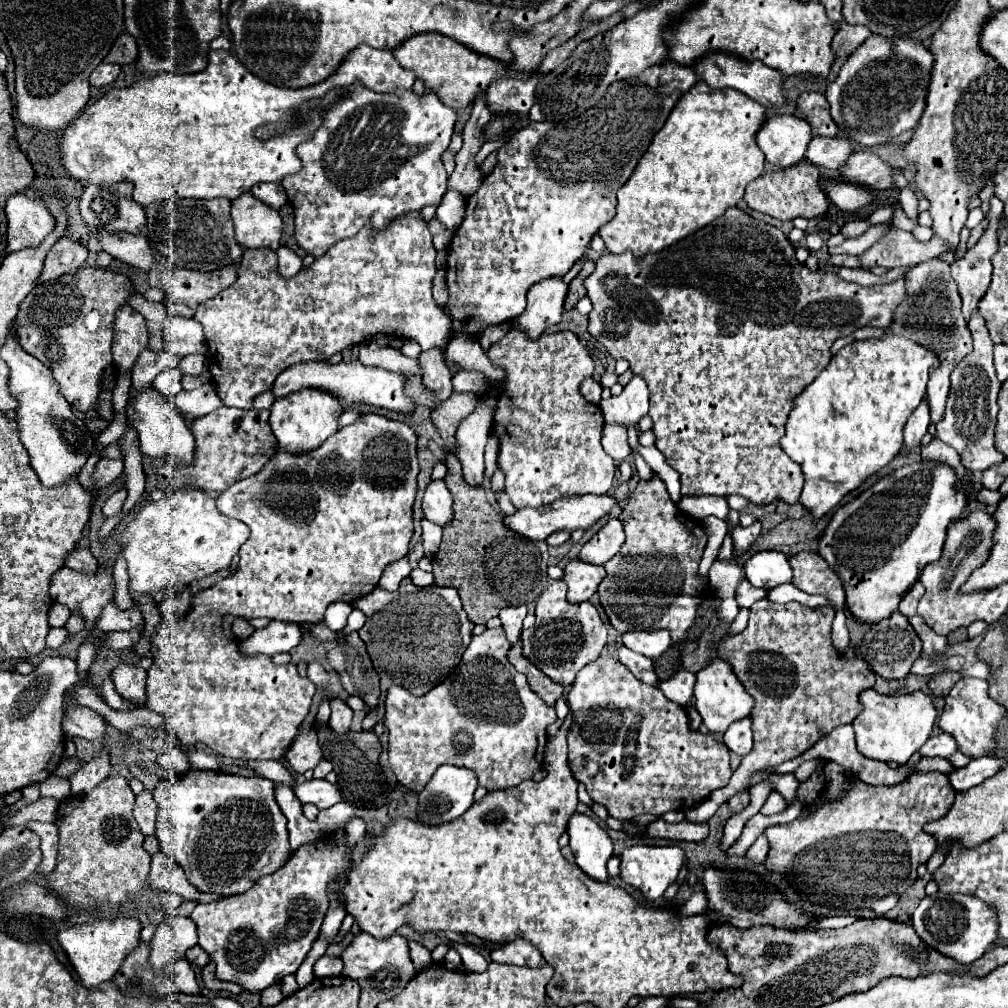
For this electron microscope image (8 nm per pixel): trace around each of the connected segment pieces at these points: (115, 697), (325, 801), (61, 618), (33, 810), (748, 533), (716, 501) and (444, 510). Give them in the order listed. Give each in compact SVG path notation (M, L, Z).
M108 676L102 684L102 695L105 702L115 710L130 712L136 708L132 708L130 704L126 704L115 690L111 676Z
M326 778L298 784L294 788L294 794L298 796L298 800L302 804L310 802L310 804L318 806L320 810L322 808L330 808L330 806L334 806L334 804L338 804L338 802L344 800L344 794L342 794L340 786L336 782L328 782Z
M56 602L56 604L50 608L50 616L48 616L50 626L64 626L66 620L68 620L68 616L70 616L70 608Z
M40 798L38 802L24 806L16 812L16 816L8 822L8 826L24 826L28 820L42 820L42 822L54 822L56 818L58 802L54 798Z
M754 522L754 524L748 526L748 528L742 528L742 526L730 526L730 528L732 528L732 532L734 532L734 546L736 546L738 552L748 550L750 544L758 538L758 532L762 530L760 522Z
M682 496L676 506L678 506L678 510L688 512L696 518L718 516L718 518L726 520L726 516L728 516L726 498L722 498L722 496Z
M432 480L428 484L422 498L422 510L424 516L438 526L448 524L448 520L452 520L452 496L442 480Z

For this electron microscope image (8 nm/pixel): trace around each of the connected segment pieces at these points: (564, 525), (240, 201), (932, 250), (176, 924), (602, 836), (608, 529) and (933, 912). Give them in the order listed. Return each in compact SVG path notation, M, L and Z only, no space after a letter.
M584 494L584 496L566 496L560 498L552 504L540 506L540 508L524 508L516 510L514 516L506 516L506 526L512 528L514 532L520 532L522 536L528 536L530 540L546 540L550 534L564 530L564 532L576 532L576 530L588 530L594 526L602 516L610 514L610 510L618 506L618 498L612 494L604 496L594 496L594 494Z
M252 194L232 200L230 216L234 222L234 236L242 248L270 248L278 250L282 234L282 218L276 210L256 200Z
M892 228L882 240L878 240L870 250L860 254L858 258L862 268L870 268L870 266L884 266L884 268L910 266L912 268L942 252L946 252L944 242L936 236L928 242L918 242L912 236L912 232Z
M166 916L152 938L150 964L154 968L164 968L184 952L198 944L196 924L188 916Z
M574 812L566 828L576 864L594 880L606 882L606 862L612 856L612 840L608 832L586 814Z
M612 518L608 524L580 550L580 560L590 564L604 564L608 558L616 556L624 544L624 528L620 520Z
M936 892L934 896L926 896L920 906L912 914L912 926L916 934L940 954L954 958L958 964L972 964L976 962L986 948L998 938L996 936L996 914L992 908L986 908L984 902L976 900L974 896L948 896Z

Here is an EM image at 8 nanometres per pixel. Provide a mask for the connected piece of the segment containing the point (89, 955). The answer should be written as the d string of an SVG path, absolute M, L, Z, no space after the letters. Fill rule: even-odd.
M118 916L112 920L102 918L90 924L70 926L68 930L58 934L58 942L66 950L74 970L80 976L80 982L90 988L110 980L118 972L126 954L130 954L134 948L140 946L140 930L142 930L142 924L138 918L130 918L130 916Z

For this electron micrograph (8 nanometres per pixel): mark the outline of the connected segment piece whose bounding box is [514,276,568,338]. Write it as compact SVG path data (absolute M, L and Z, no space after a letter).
M550 276L548 280L536 282L528 290L526 312L516 318L514 326L520 326L520 330L526 330L532 338L538 338L544 328L560 322L566 292L568 284L562 280L562 276Z

